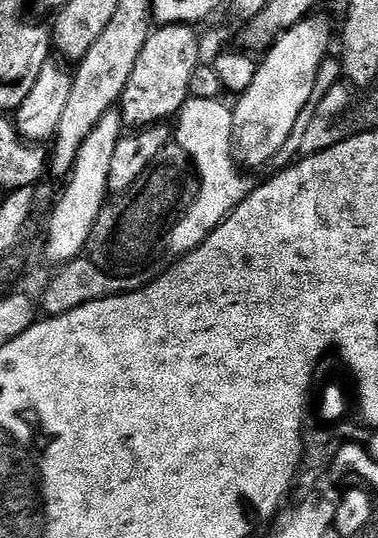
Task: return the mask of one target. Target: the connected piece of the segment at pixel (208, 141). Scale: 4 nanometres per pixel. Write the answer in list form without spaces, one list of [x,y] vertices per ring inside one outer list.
[[[190,97],[179,109],[177,123],[173,130],[174,141],[195,161],[199,173],[197,200],[180,216],[177,224],[165,239],[168,259],[184,258],[203,243],[226,218],[246,200],[253,189],[253,182],[243,178],[244,171],[237,161],[235,137],[233,136],[233,110],[223,100],[197,100]]]

